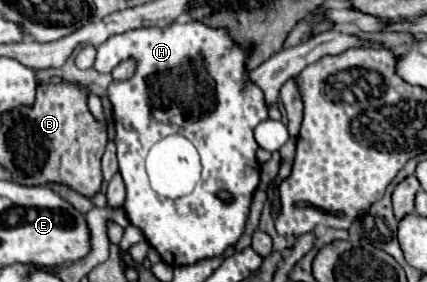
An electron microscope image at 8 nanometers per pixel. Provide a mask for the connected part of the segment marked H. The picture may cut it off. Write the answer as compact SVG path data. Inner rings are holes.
M186 20L186 22L172 22L166 28L140 28L140 30L128 30L124 34L116 34L108 38L104 44L100 44L96 50L96 62L94 68L100 72L110 72L120 62L132 58L136 62L138 72L138 86L146 86L146 92L138 94L138 98L110 98L112 104L112 116L116 126L116 152L118 152L118 166L120 174L126 184L126 202L124 210L136 228L142 230L144 238L156 252L160 254L162 262L168 266L188 266L204 258L224 256L228 248L232 248L244 228L250 214L252 196L260 182L260 164L256 160L258 144L254 140L254 128L268 120L268 106L264 100L262 90L250 80L246 70L248 52L252 50L236 44L226 28L210 28L198 20ZM172 134L184 134L198 150L202 158L202 178L192 194L182 196L178 200L164 198L156 194L150 184L144 170L144 160L150 148L172 136ZM218 192L228 192L232 196L232 202L220 200Z

